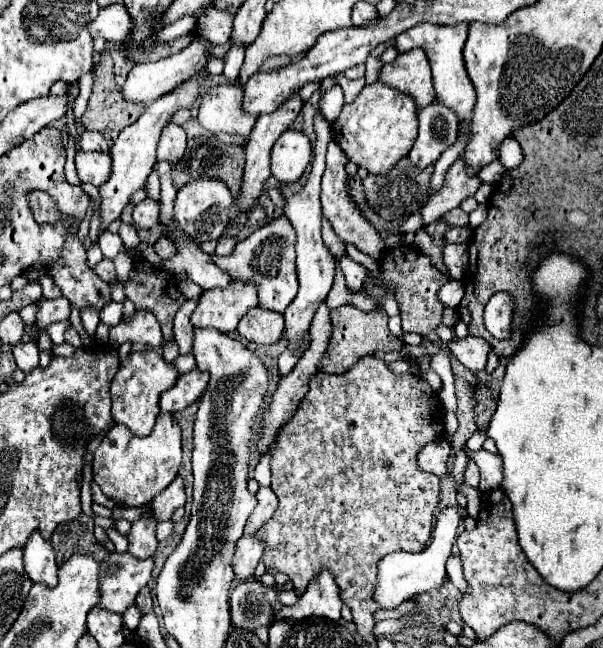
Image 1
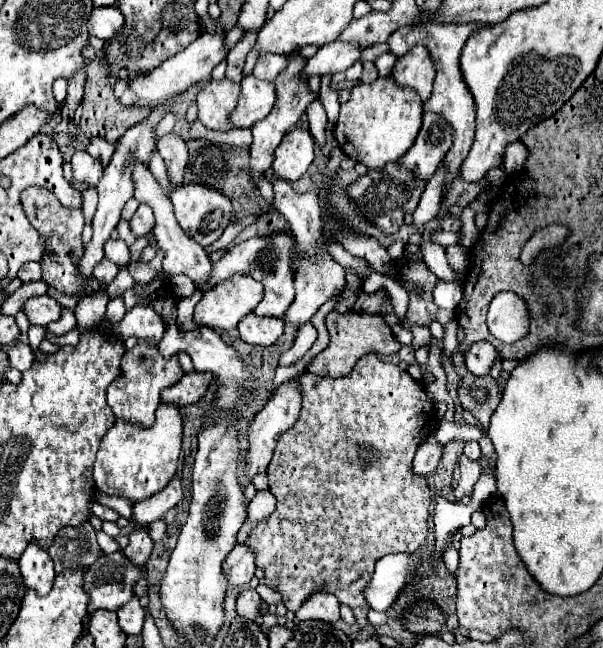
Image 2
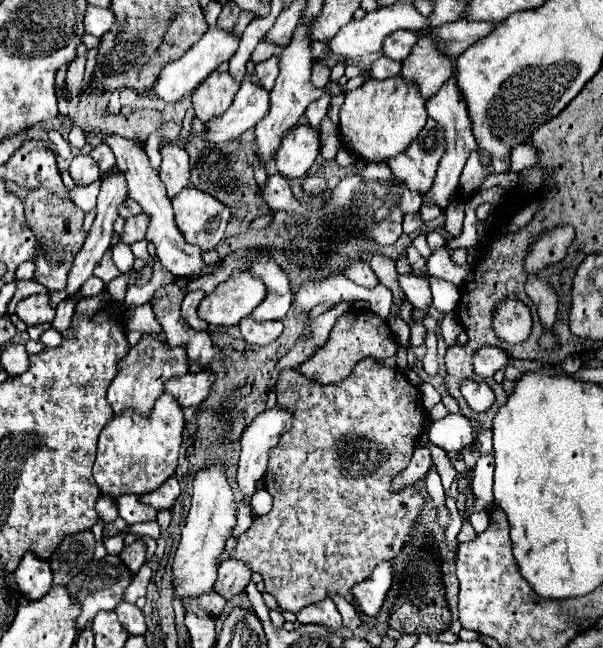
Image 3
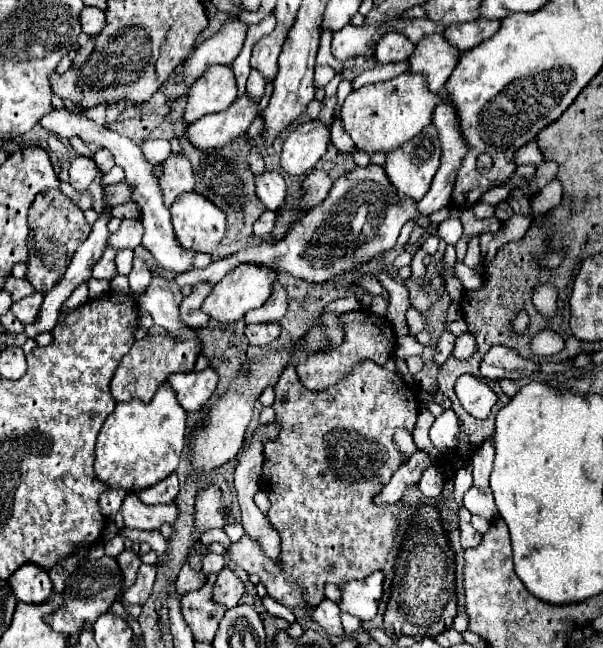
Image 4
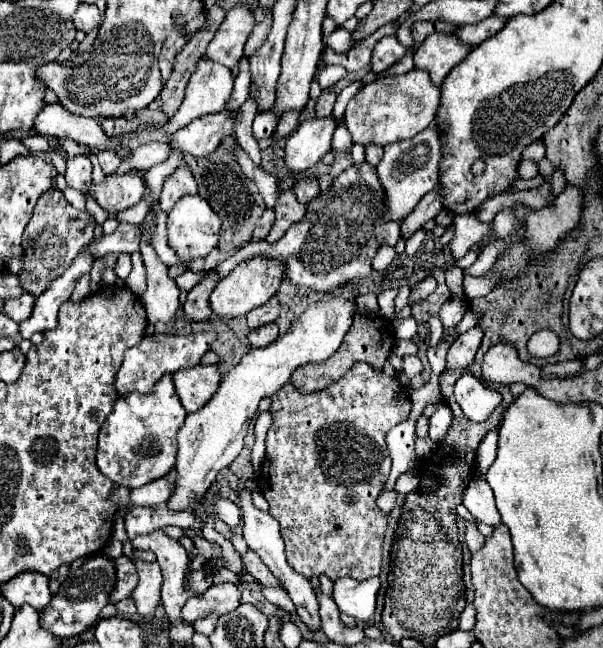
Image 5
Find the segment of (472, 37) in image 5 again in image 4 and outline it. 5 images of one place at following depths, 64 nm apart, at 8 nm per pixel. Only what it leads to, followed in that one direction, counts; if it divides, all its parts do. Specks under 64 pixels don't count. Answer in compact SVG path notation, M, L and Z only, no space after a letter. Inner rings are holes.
M474 20L474 22L462 22L462 24L452 24L444 30L444 38L448 44L456 46L458 52L466 52L486 38L490 38L496 30L500 28L500 22L496 20Z

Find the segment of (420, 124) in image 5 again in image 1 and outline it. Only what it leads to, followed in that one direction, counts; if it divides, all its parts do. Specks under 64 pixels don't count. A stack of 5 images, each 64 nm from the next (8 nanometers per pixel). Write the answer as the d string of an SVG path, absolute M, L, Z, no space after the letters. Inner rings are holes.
M374 82L364 86L352 104L344 104L342 114L332 124L332 138L344 150L350 162L366 168L374 176L380 176L390 172L396 162L410 152L418 132L416 114L418 108L410 96Z

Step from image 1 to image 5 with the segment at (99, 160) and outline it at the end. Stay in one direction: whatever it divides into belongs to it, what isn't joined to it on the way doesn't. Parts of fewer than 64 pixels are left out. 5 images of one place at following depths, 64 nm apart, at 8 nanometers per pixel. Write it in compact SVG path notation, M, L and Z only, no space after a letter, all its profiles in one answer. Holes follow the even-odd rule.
M74 156L66 160L66 182L70 188L82 190L84 184L92 182L92 164L88 156Z

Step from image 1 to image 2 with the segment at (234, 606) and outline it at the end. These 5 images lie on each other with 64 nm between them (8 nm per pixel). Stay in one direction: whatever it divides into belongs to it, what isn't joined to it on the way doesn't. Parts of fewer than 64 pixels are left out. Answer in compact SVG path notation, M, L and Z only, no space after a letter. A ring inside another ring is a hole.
M248 588L238 594L236 598L236 614L244 620L252 620L256 624L262 624L262 610L260 610L262 598L256 590Z

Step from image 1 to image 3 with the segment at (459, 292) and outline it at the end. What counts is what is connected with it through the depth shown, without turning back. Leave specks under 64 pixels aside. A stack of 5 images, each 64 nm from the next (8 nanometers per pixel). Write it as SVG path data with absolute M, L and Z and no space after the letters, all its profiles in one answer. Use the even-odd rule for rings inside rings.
M432 278L430 280L430 288L432 288L432 304L436 310L440 312L452 312L458 306L460 300L460 288L454 284L448 284L440 278Z

